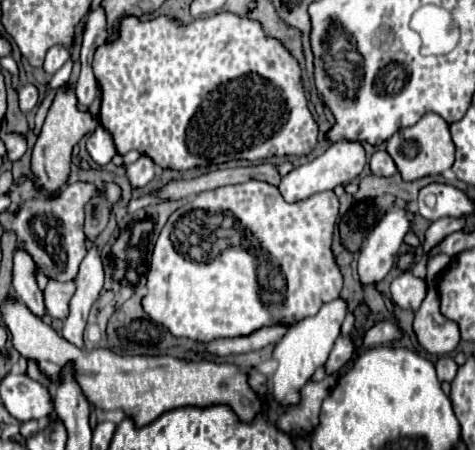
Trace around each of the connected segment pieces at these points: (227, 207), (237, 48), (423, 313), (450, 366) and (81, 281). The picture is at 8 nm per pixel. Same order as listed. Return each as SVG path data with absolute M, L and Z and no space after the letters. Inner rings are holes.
M257 179L199 193L189 203L179 207L159 233L147 273L147 295L141 299L143 311L155 323L169 329L171 335L191 341L249 335L265 325L279 321L293 325L303 317L315 315L323 303L337 299L343 287L343 275L331 251L337 213L339 201L333 191L321 191L309 199L285 203L275 185ZM243 237L257 243L269 255L271 263L279 267L279 273L285 279L281 293L263 295L257 281L257 257L251 249L243 249L239 245Z
M217 13L213 17L197 19L197 25L185 25L177 17L171 15L157 15L147 21L141 21L135 15L125 15L119 19L117 27L119 37L115 41L105 41L103 45L97 47L93 55L93 73L95 79L101 87L101 109L99 109L99 123L111 133L113 143L117 147L119 155L125 155L131 149L141 149L147 153L159 167L169 167L177 171L185 171L191 167L201 167L201 165L221 165L231 159L267 159L267 157L283 157L283 155L305 155L317 145L317 123L313 121L309 109L307 109L307 99L301 87L301 69L299 63L285 51L285 47L275 41L267 39L261 25L253 19L245 19L233 13ZM193 123L193 145L187 145L187 127Z
M429 289L419 311L415 313L413 331L419 345L431 355L447 355L459 343L459 327L441 315L435 289Z
M441 357L441 359L435 363L435 369L437 369L439 381L453 381L453 377L455 377L455 373L457 373L457 363L455 363L451 357Z
M95 247L85 255L79 273L75 277L75 295L69 303L69 315L63 321L61 337L75 347L83 347L83 329L87 325L87 315L103 287L103 263Z

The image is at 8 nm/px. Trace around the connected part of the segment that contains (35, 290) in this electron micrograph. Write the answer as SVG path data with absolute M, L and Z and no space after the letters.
M23 247L15 249L13 257L13 289L19 295L19 299L31 309L31 313L35 313L37 317L45 315L43 293L35 281L35 263Z

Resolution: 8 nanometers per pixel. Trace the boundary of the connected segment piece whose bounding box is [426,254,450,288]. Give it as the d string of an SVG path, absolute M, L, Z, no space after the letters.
M439 254L433 257L433 259L430 259L428 265L427 265L427 276L426 276L426 282L428 287L435 287L435 279L437 278L437 275L447 267L447 265L450 262L450 257L446 254Z

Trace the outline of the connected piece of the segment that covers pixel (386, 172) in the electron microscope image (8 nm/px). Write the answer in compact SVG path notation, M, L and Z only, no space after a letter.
M379 149L379 151L375 151L375 153L371 155L369 165L371 165L373 175L381 175L381 177L389 177L389 175L393 175L393 173L397 171L393 159L391 159L389 153L383 151L383 149Z

